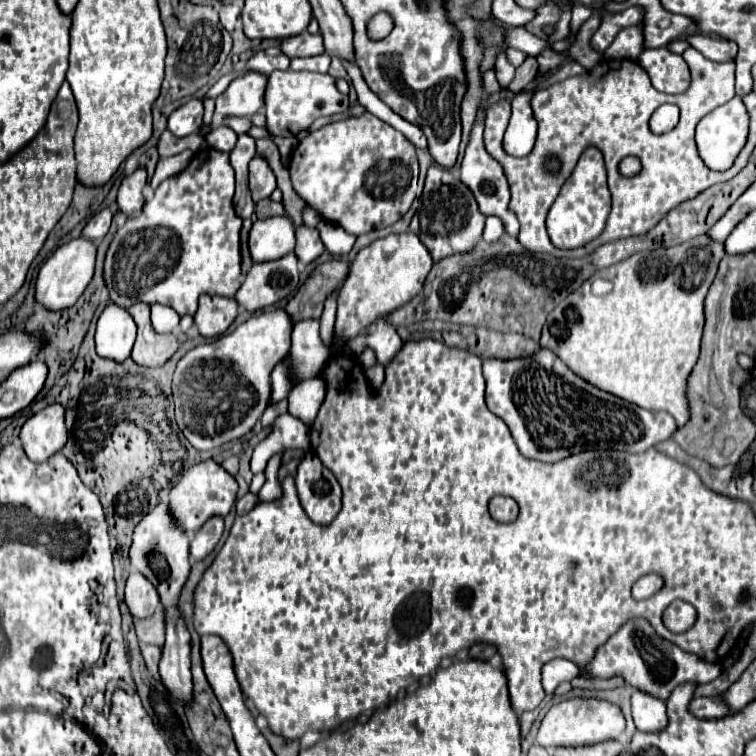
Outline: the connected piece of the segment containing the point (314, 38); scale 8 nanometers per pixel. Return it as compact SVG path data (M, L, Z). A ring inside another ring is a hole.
M301 33L295 37L289 37L281 41L281 51L287 57L315 57L325 53L325 45L321 35L311 35L311 33Z

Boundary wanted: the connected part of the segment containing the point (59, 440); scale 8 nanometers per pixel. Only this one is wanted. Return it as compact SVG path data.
M57 403L31 415L21 427L19 439L27 457L35 463L47 461L51 455L63 449L67 441L65 409Z

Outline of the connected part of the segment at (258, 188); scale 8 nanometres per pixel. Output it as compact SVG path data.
M257 155L253 161L251 161L251 167L249 167L251 175L249 175L249 183L251 183L251 193L253 193L253 201L261 201L261 199L267 199L277 183L275 183L275 175L273 171L269 169L267 161Z

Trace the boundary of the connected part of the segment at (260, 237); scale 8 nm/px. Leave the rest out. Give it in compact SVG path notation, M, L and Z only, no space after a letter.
M285 217L255 221L249 233L249 251L253 263L275 261L295 249L295 227Z

